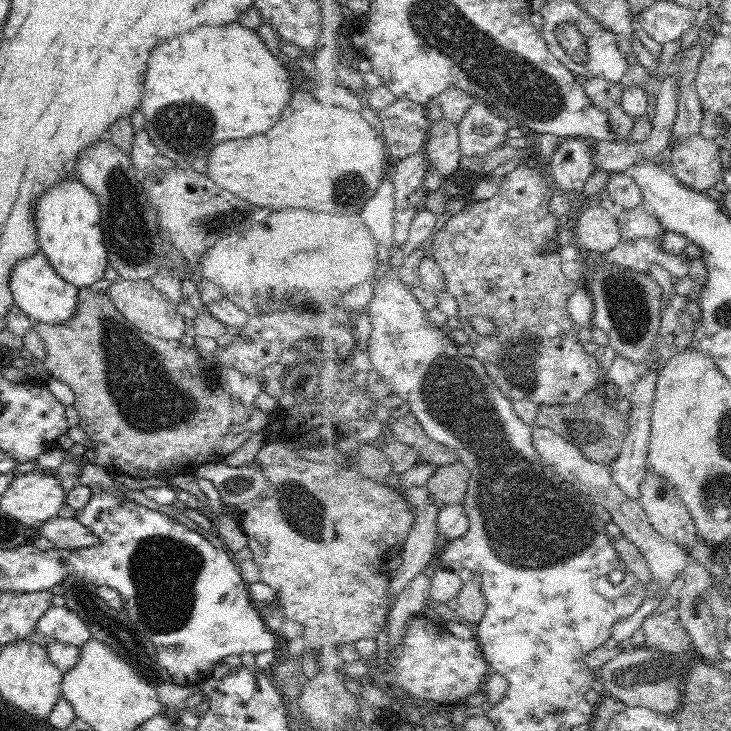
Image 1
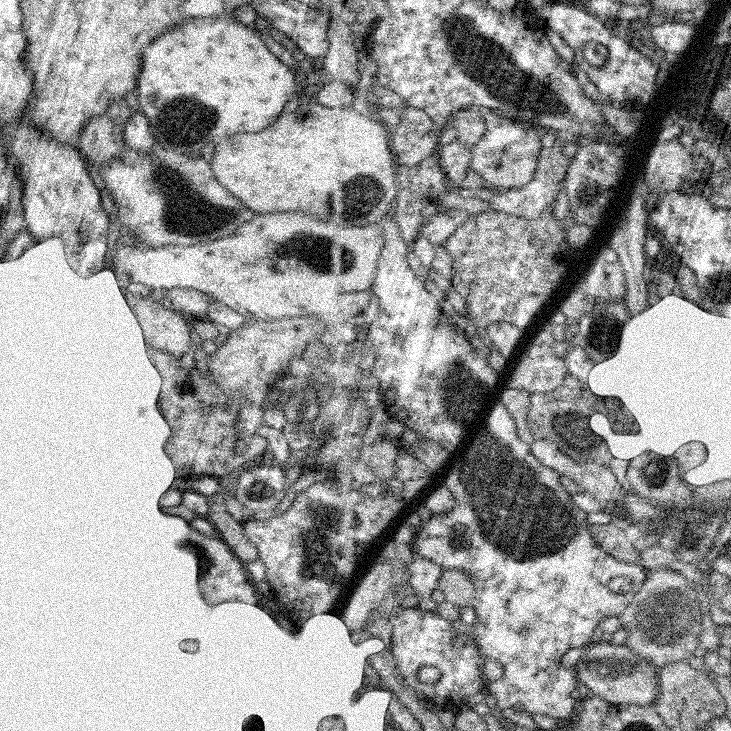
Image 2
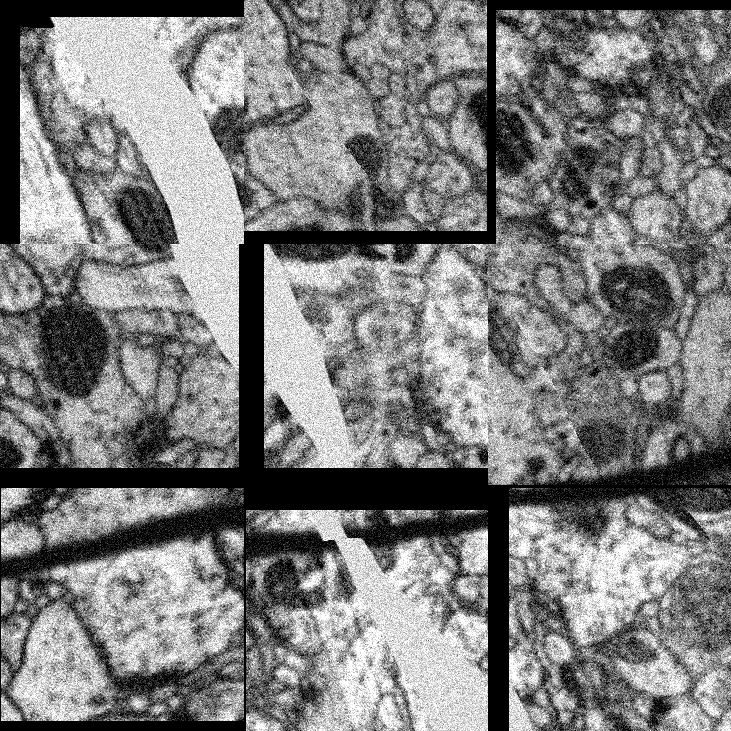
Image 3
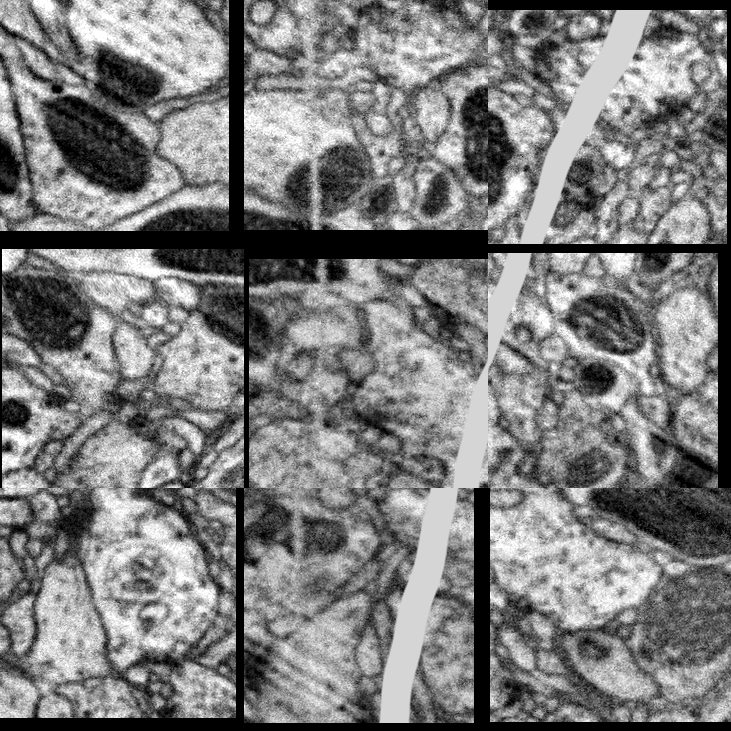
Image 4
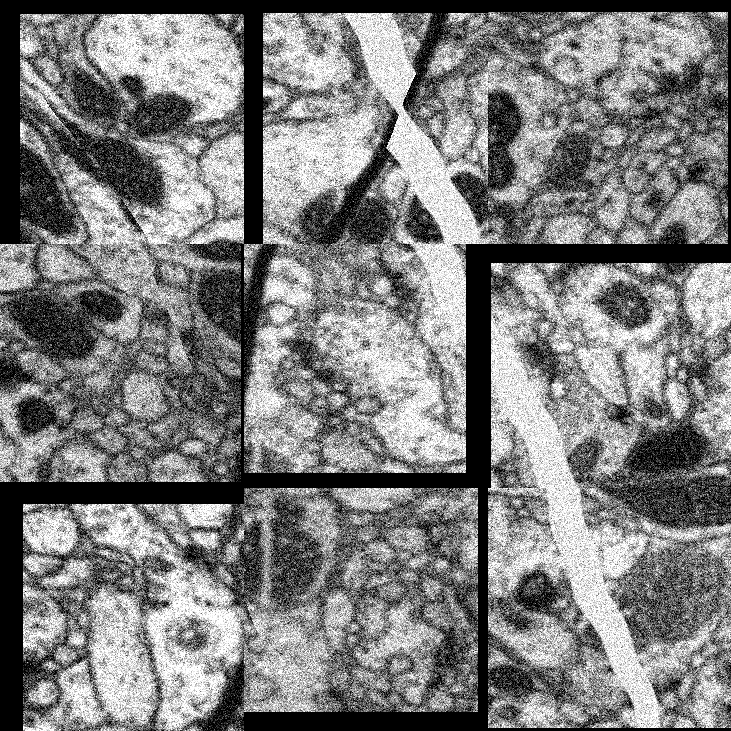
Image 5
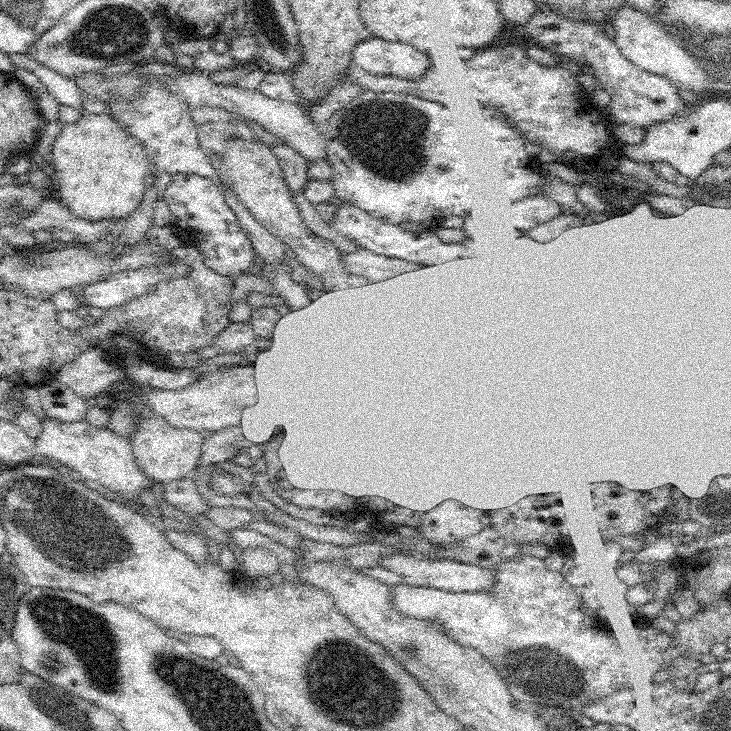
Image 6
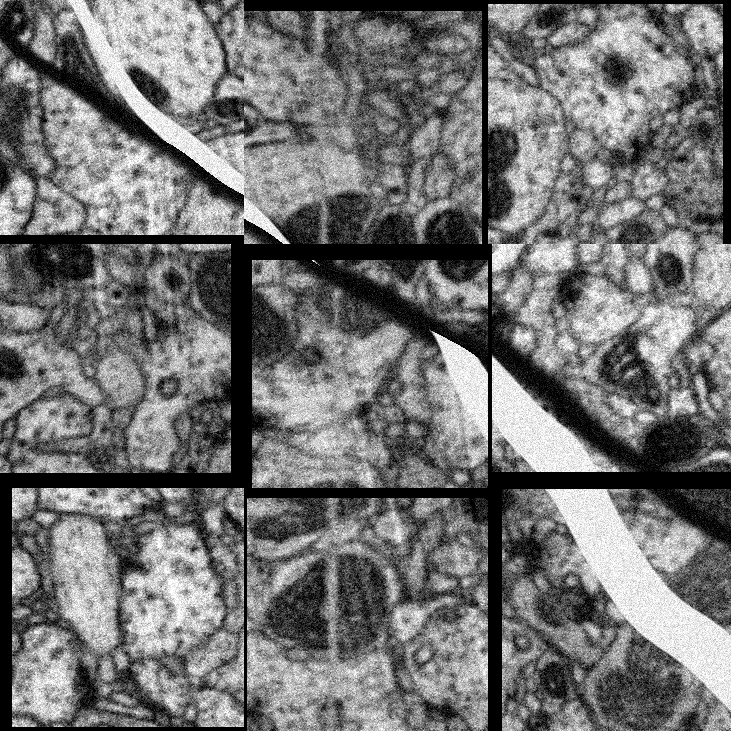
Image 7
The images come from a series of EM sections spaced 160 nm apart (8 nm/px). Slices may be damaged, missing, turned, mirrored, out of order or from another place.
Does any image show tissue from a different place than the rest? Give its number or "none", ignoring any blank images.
6

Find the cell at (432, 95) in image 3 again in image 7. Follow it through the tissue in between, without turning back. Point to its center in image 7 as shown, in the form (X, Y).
(440, 182)

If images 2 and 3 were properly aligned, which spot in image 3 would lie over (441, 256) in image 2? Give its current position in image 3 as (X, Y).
(436, 217)

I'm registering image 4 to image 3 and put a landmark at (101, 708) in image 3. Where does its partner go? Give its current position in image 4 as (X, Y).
(110, 677)

